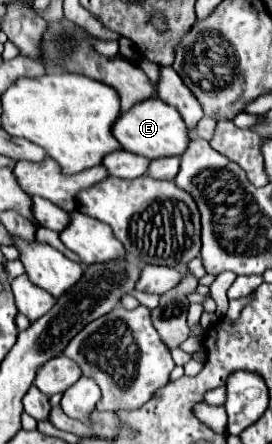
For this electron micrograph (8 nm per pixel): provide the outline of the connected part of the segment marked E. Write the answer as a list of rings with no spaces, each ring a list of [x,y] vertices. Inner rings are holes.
[[[153,95],[151,99],[145,99],[143,103],[135,103],[131,111],[125,111],[119,115],[119,119],[113,123],[113,137],[121,143],[125,151],[143,155],[147,159],[157,159],[157,157],[169,157],[169,155],[181,155],[187,145],[187,127],[175,107],[169,103],[163,103]]]

